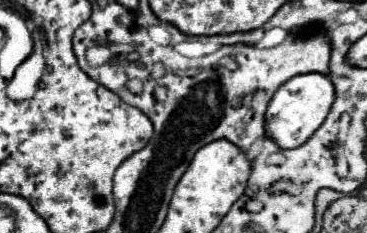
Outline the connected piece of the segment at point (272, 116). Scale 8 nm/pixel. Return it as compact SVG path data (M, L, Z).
M309 72L309 74L293 76L275 92L273 100L269 102L269 108L265 114L267 136L273 138L279 144L279 148L301 146L325 122L333 102L335 102L335 86L333 86L329 74Z

